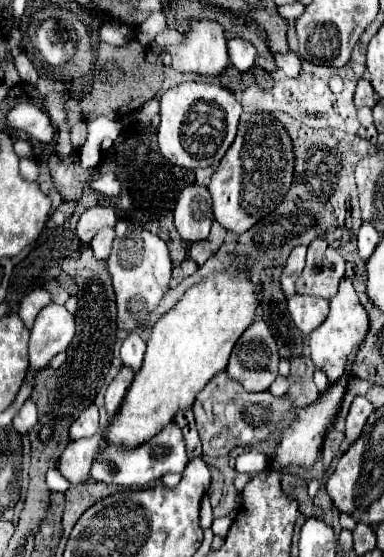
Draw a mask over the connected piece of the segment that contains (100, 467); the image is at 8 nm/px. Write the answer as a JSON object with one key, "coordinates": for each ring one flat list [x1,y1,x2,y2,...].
{"coordinates":[[170,423,162,427,154,437,140,443,138,447,118,447,118,445,106,445,100,447,94,455,90,477,98,483,114,483,114,485,146,485,150,481,160,479,166,471,182,473,188,465,188,453,184,445,184,435,178,425]]}

